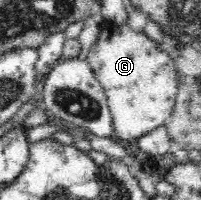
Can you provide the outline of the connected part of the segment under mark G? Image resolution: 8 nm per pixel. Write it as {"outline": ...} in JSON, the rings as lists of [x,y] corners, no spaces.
{"outline":[[[101,22],[101,32],[89,50],[86,61],[93,69],[95,78],[104,88],[110,113],[113,114],[115,136],[123,140],[135,141],[137,137],[165,124],[175,108],[177,92],[177,70],[175,62],[159,48],[159,42],[147,38],[144,32],[131,30],[128,24]]]}

